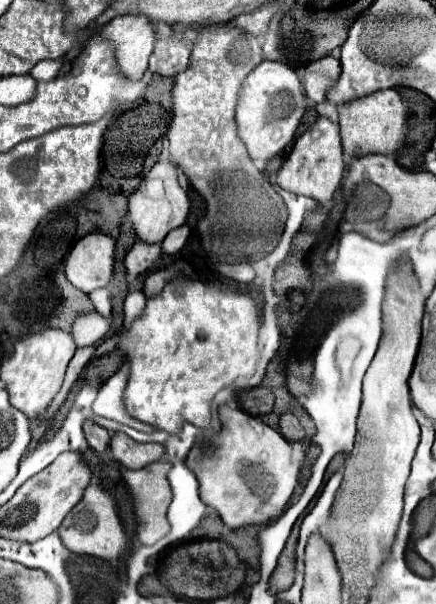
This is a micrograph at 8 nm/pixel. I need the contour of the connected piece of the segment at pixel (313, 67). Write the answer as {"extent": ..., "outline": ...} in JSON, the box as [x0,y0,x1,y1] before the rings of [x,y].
{"extent":[302,55,340,103],"outline":[[[326,55],[318,61],[312,61],[304,69],[304,77],[302,77],[302,85],[304,85],[306,95],[314,103],[322,103],[326,99],[326,91],[336,81],[338,71],[340,71],[340,63],[332,55]]]}

